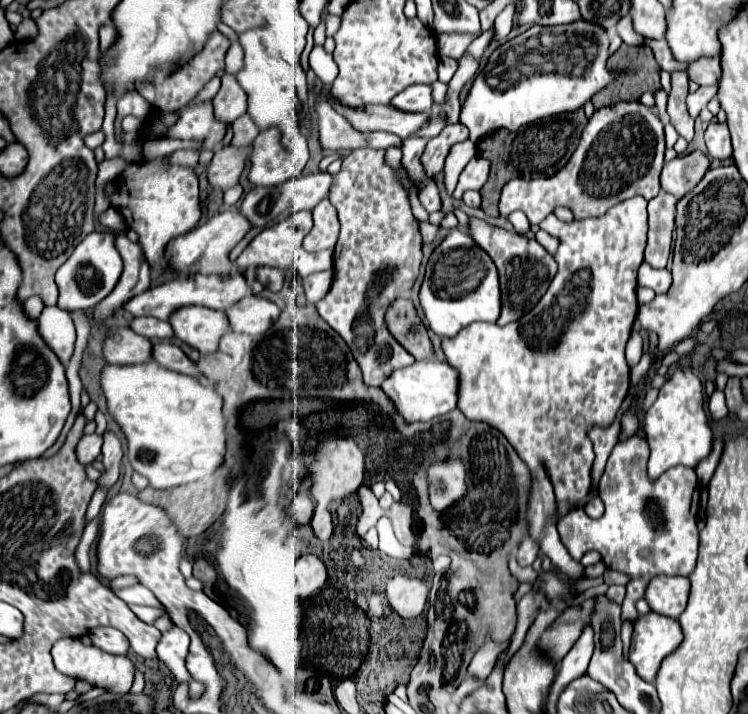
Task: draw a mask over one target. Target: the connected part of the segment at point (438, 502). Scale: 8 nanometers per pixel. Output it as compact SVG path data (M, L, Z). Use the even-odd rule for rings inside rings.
M448 459L428 469L430 501L436 511L446 509L450 503L454 503L466 493L464 475L466 475L466 469L460 459Z

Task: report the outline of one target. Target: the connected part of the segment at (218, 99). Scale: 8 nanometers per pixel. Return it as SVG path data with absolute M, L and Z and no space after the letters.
M226 73L222 77L222 87L214 97L214 113L220 121L226 123L232 123L246 113L246 93L242 93L242 87L234 75Z

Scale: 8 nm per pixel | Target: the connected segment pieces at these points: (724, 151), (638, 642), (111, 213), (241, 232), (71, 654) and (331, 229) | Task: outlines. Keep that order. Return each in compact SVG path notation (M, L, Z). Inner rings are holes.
M712 121L706 129L706 147L710 157L718 157L718 159L726 159L732 155L732 141L730 141L730 131L726 123L720 121Z
M648 613L638 617L632 633L630 661L638 675L654 683L654 673L662 665L662 657L668 657L682 643L682 627L676 619Z
M110 207L110 209L100 217L100 223L102 223L106 229L114 231L114 233L120 233L120 231L126 229L126 223L122 221L122 215L120 215L114 207Z
M236 209L236 211L222 211L210 217L206 223L198 225L186 235L180 235L170 243L170 269L178 269L178 275L188 275L188 273L228 273L232 263L228 261L228 253L254 229L254 225Z
M62 639L56 641L52 647L52 659L60 673L66 673L70 677L86 679L96 687L108 687L112 693L126 693L132 687L134 681L134 665L126 655L112 655L96 649L94 645L84 645L80 639Z
M322 201L314 211L314 227L304 239L304 247L308 251L322 251L322 249L334 249L340 233L338 225L338 213L330 201Z

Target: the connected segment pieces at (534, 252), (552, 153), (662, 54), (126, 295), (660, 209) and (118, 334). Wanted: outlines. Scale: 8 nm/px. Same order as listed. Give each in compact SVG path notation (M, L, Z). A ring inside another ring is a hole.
M470 217L470 235L494 259L498 273L500 273L502 315L498 319L498 325L506 325L510 321L520 319L546 293L550 279L558 271L558 263L536 239L528 239L528 237L522 237L514 231L506 231L500 227L492 227L486 221L474 219L474 217Z
M582 111L580 113L564 113L564 115L550 117L548 121L538 121L538 123L526 125L516 133L500 129L500 131L488 135L486 139L482 139L478 143L478 153L482 157L490 159L490 163L492 163L490 179L480 191L480 195L482 195L482 211L486 215L490 215L490 217L500 217L498 201L500 201L502 185L506 181L510 181L510 179L550 177L558 169L562 169L568 163L572 151L578 147L578 141L580 141L580 135L582 135L586 123L588 121L586 121Z
M646 39L644 43L646 43L648 47L652 47L658 65L660 65L664 71L668 71L668 73L672 73L672 71L686 71L686 65L690 65L690 63L678 61L678 59L672 55L672 49L668 47L666 41L650 41L650 39Z
M124 233L116 235L114 243L116 243L118 253L124 259L124 273L122 273L118 285L114 287L114 293L110 293L110 297L106 297L106 301L100 301L92 309L96 325L102 325L106 317L112 317L114 311L124 305L124 301L136 297L138 293L144 293L152 283L150 265L146 263L146 259L140 251L140 245L128 241Z
M660 191L658 197L650 199L650 203L648 203L650 231L648 231L648 245L646 245L644 261L654 269L666 267L668 257L670 257L676 201L678 199L670 197L670 193Z
M128 327L114 329L104 341L104 359L114 365L134 365L152 361L152 341Z

